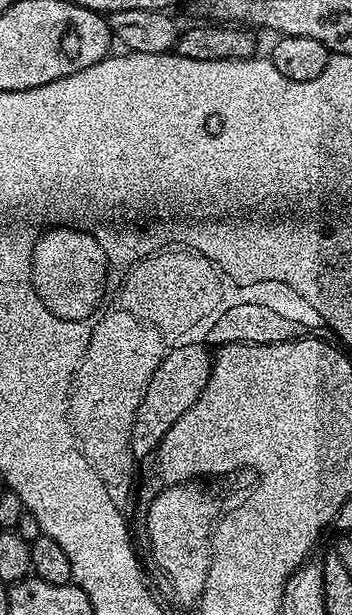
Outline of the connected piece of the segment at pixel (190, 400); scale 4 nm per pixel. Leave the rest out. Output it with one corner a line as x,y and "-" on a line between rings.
196,347
176,351
168,358
163,370
156,375
155,383
152,383
151,391
148,391
148,398
140,409
139,419
136,419
135,447
138,455
148,459
157,454
157,447
166,437
166,433
170,433
170,425
174,425
174,421
178,421
178,417
182,417
182,413
186,413
190,405
194,405
194,401
198,401
196,391
204,381
207,370
207,355

